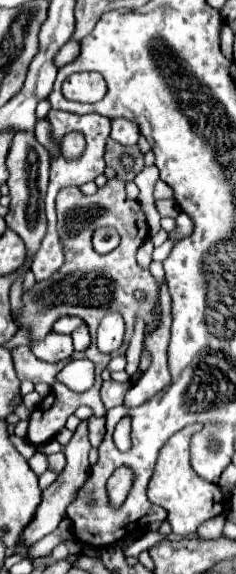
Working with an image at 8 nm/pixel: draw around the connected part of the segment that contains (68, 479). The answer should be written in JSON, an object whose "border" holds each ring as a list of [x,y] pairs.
{"border":[[[86,420],[78,426],[78,430],[74,432],[72,440],[68,442],[68,446],[64,446],[64,454],[66,454],[66,466],[64,470],[58,474],[56,482],[52,482],[44,492],[42,492],[42,502],[38,506],[38,514],[34,516],[34,522],[30,522],[30,526],[26,526],[26,534],[22,534],[22,540],[32,546],[36,540],[44,538],[46,534],[50,534],[66,516],[66,508],[70,506],[70,502],[76,498],[78,490],[82,488],[82,484],[88,478],[90,472],[90,462],[88,462],[88,450],[90,450],[90,442],[88,442],[88,428],[86,428]]]}

